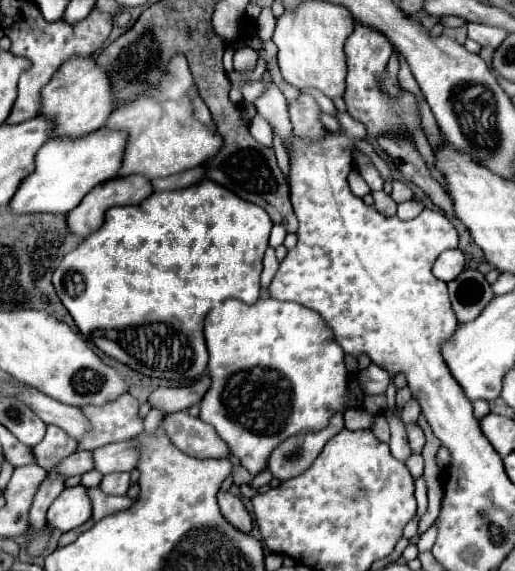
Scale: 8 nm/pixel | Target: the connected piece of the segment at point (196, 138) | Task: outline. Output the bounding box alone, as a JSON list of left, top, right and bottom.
[103,55,221,179]

